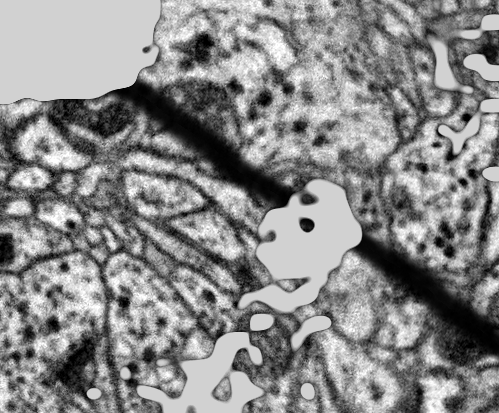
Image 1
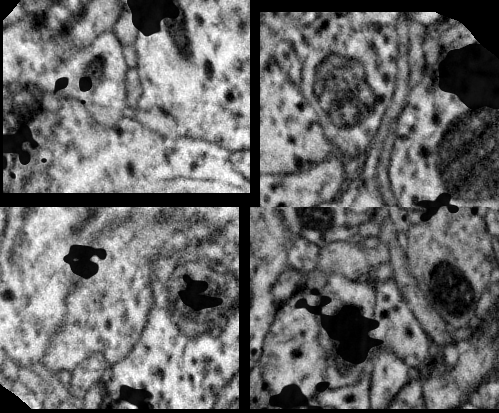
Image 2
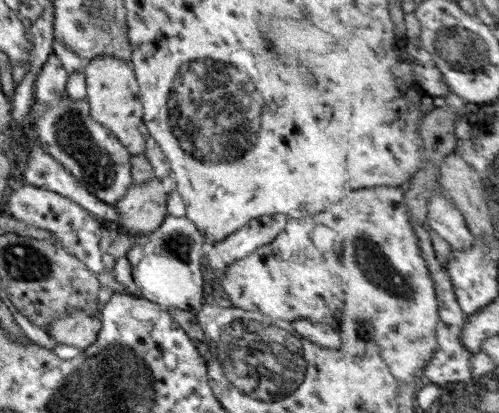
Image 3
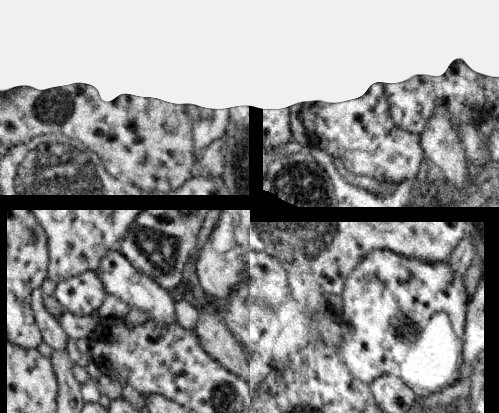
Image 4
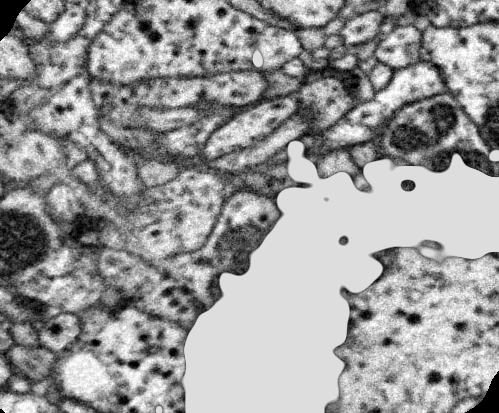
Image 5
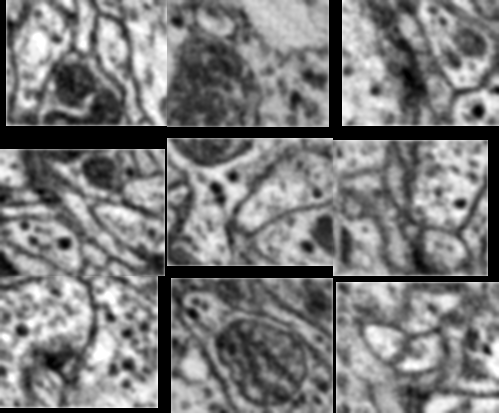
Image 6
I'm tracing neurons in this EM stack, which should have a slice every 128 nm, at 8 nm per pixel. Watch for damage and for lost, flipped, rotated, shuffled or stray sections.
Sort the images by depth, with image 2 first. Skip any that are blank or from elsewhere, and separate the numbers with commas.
2, 3, 6, 1, 5, 4

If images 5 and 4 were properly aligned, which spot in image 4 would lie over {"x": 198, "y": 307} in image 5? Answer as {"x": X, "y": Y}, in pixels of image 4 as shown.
{"x": 342, "y": 254}

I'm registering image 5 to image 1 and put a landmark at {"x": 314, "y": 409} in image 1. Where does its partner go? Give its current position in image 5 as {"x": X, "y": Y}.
{"x": 51, "y": 113}

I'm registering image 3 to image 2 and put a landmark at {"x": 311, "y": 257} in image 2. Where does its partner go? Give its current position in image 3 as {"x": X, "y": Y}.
{"x": 167, "y": 202}

